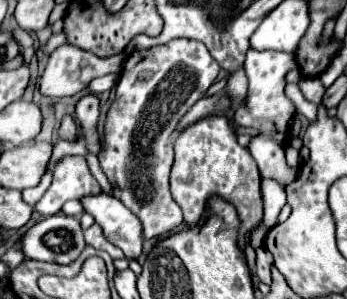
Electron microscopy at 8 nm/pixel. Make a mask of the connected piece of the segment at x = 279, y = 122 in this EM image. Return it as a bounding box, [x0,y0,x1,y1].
[232,49,298,185]

